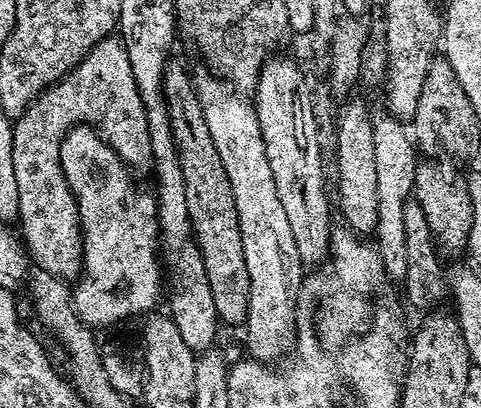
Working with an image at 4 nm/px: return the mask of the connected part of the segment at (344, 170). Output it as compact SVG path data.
M350 98L341 111L341 121L337 125L337 179L341 197L341 215L350 231L365 237L376 232L377 210L379 209L379 189L375 187L375 139L373 119L369 107L361 99Z

